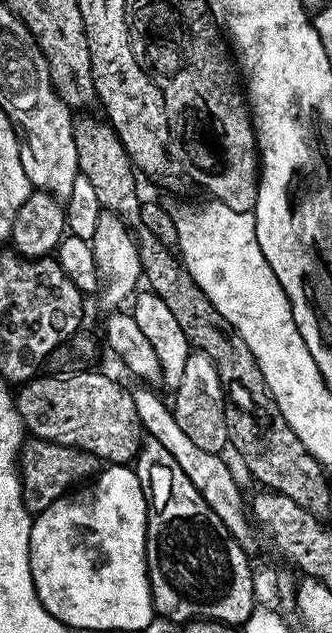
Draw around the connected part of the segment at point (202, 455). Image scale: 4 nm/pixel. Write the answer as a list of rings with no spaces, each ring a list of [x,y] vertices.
[[[136,385],[131,388],[132,400],[140,418],[141,428],[151,439],[158,441],[158,445],[163,445],[174,456],[174,461],[178,461],[182,473],[186,473],[186,477],[190,477],[190,485],[194,485],[194,489],[198,489],[198,493],[202,493],[202,501],[206,501],[206,505],[210,505],[210,509],[214,509],[214,513],[218,513],[218,521],[222,521],[222,525],[226,525],[226,529],[232,536],[241,541],[247,540],[250,519],[246,514],[246,503],[245,500],[244,503],[240,500],[240,487],[236,484],[236,479],[232,476],[227,461],[223,459],[225,456],[194,445],[194,441],[190,441],[190,437],[186,437],[186,433],[182,433],[182,428],[178,426],[173,408],[169,404],[167,407],[152,391],[155,390],[144,385]]]

